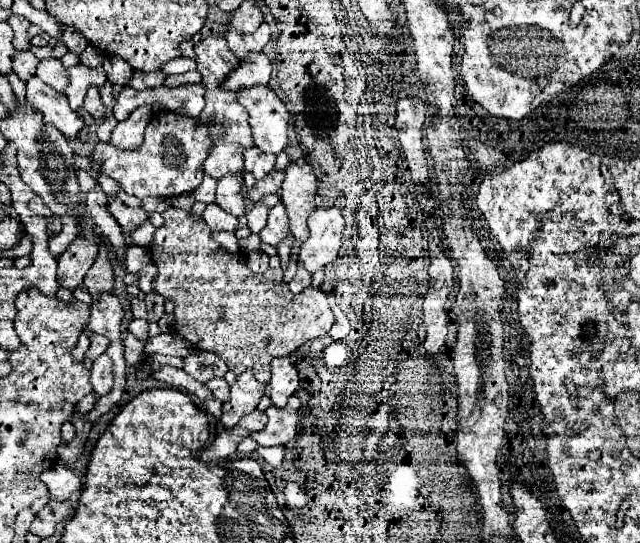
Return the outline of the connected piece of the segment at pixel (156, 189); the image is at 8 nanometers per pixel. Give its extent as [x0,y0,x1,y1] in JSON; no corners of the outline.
[91,111,211,199]

